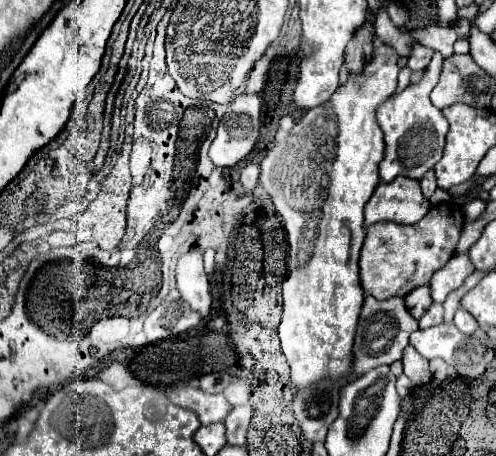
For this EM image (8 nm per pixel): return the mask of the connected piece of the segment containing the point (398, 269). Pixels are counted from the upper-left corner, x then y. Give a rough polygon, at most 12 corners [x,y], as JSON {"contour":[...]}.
{"contour":[[454,202],[412,226],[368,226],[364,294],[384,300],[430,284],[462,224]]}

